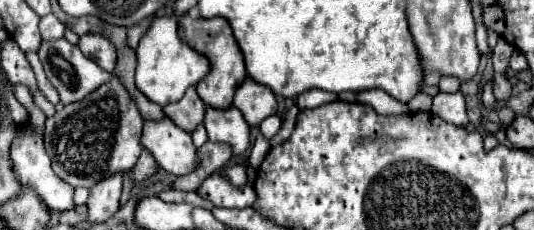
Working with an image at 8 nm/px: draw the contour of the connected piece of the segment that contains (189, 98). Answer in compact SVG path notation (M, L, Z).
M189 87L185 91L183 99L179 99L179 103L171 103L171 105L163 107L163 111L165 111L165 117L171 119L177 127L191 133L203 121L205 103L195 93L195 87Z

